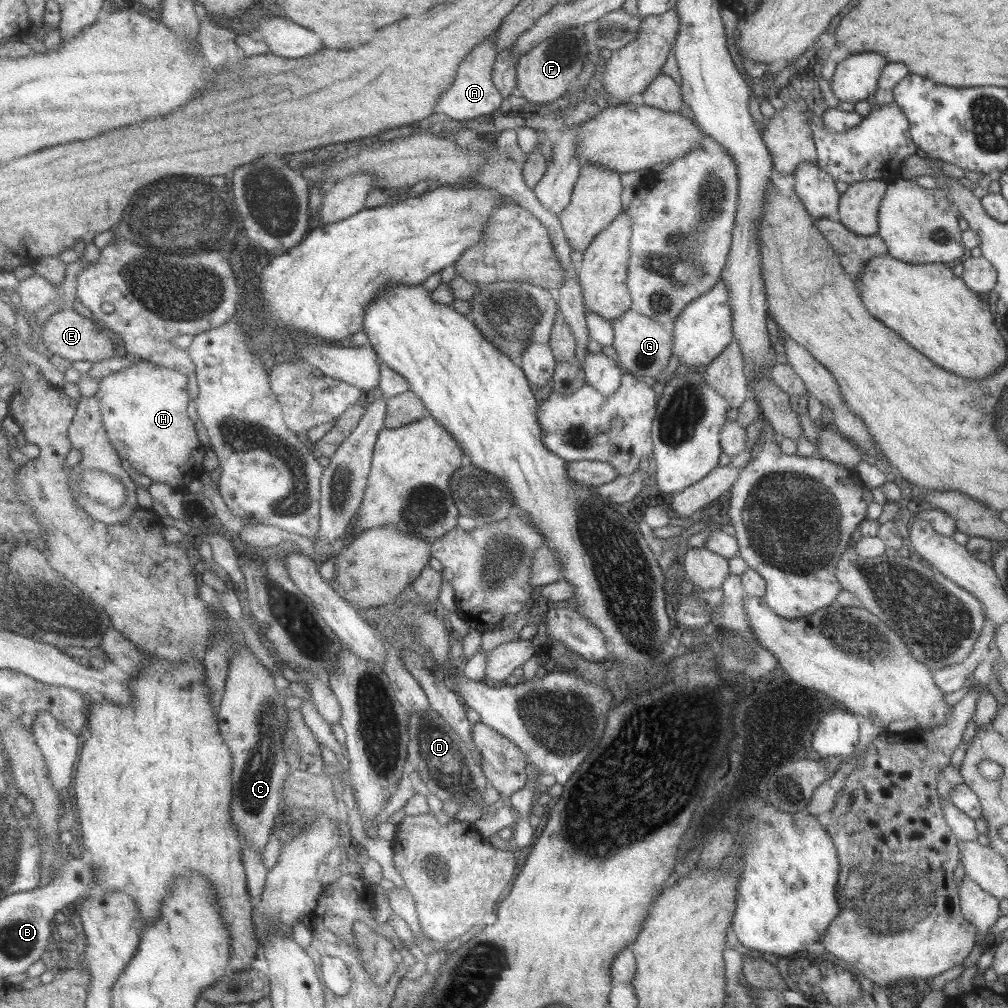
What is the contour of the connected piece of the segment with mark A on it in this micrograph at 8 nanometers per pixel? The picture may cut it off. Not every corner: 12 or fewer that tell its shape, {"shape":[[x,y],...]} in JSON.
{"shape":[[498,33],[474,46],[440,112],[455,120],[502,111]]}

